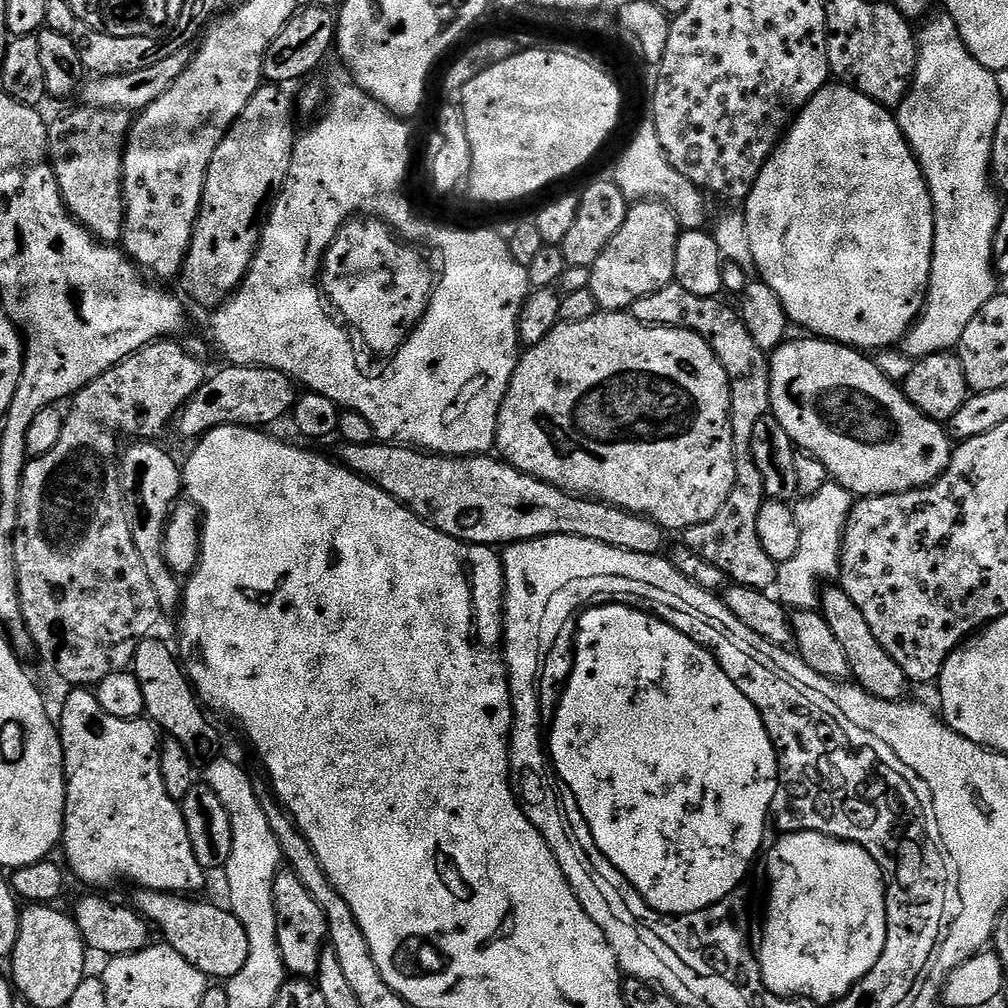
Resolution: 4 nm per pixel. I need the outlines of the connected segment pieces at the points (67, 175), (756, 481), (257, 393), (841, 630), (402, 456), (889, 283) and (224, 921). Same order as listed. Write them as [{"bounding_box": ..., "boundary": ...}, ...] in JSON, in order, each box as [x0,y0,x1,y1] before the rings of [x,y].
[{"bounding_box":[48,106,133,245],"boundary":[[[79,106],[61,120],[52,120],[48,130],[48,159],[58,178],[60,193],[69,213],[92,231],[97,240],[119,245],[124,238],[124,148],[132,130],[133,117],[121,108]]]},{"bounding_box":[630,282,778,590],"boundary":[[[673,282],[646,298],[638,298],[638,302],[634,302],[634,306],[630,310],[630,315],[643,324],[666,328],[685,328],[698,334],[714,350],[718,362],[722,362],[728,375],[728,385],[732,395],[730,414],[732,415],[732,437],[736,447],[736,481],[732,487],[730,498],[726,498],[726,506],[722,506],[722,510],[718,510],[718,514],[714,514],[714,518],[710,518],[710,522],[702,522],[698,526],[685,528],[682,533],[682,543],[690,550],[694,550],[694,554],[698,554],[698,558],[710,562],[710,566],[718,566],[718,570],[722,570],[722,574],[726,574],[731,583],[768,590],[776,583],[778,566],[772,561],[770,554],[766,554],[766,550],[762,550],[762,542],[758,542],[758,510],[762,510],[766,497],[762,486],[762,474],[758,474],[758,466],[752,457],[752,431],[754,422],[758,422],[758,418],[769,415],[772,406],[769,357],[760,349],[758,342],[754,342],[754,338],[750,338],[750,330],[746,330],[739,311],[733,305],[731,308],[730,305],[723,304],[721,300],[715,296],[698,297],[690,294],[688,290],[684,290],[677,282]]]},{"bounding_box":[174,366,298,441],"boundary":[[[224,366],[221,372],[216,372],[205,379],[204,385],[185,402],[178,413],[178,419],[174,424],[174,432],[184,440],[195,441],[202,438],[212,428],[221,428],[227,424],[237,424],[243,428],[260,428],[272,424],[291,413],[298,395],[298,388],[292,379],[278,370],[269,368],[242,368],[239,366]]]},{"bounding_box":[818,586,910,701],"boundary":[[[839,586],[828,589],[825,587],[819,593],[818,611],[826,618],[831,632],[838,637],[842,651],[846,653],[846,662],[850,662],[852,671],[851,679],[874,694],[874,698],[903,701],[910,687],[908,675],[902,670],[902,666],[898,666],[898,662],[894,662],[894,658],[890,658],[890,654],[886,654],[886,650],[882,650],[882,642],[874,638],[874,630],[870,630],[862,610],[854,606],[850,594],[846,594],[846,590]]]},{"bounding_box":[338,442,665,556],"boundary":[[[379,442],[341,443],[339,447],[338,460],[344,467],[366,478],[374,486],[386,490],[386,494],[393,496],[399,504],[407,506],[421,520],[434,525],[439,532],[456,540],[464,540],[468,544],[507,546],[518,540],[541,540],[544,536],[573,536],[590,538],[594,542],[602,542],[606,546],[614,546],[618,550],[634,554],[655,556],[665,551],[665,529],[658,527],[650,518],[627,512],[613,504],[605,504],[603,500],[564,492],[558,486],[519,472],[514,465],[503,459],[491,460],[493,457],[488,454],[450,457],[417,450],[411,446]]]},{"bounding_box":[742,82,936,350],"boundary":[[[832,82],[818,94],[814,94],[808,105],[798,113],[781,141],[770,154],[766,166],[758,174],[748,199],[743,201],[742,215],[750,234],[750,250],[754,253],[754,262],[759,279],[774,294],[786,310],[789,321],[800,328],[809,328],[816,338],[833,340],[836,344],[846,344],[857,350],[883,350],[899,345],[916,322],[924,307],[924,298],[928,294],[930,270],[932,269],[932,251],[934,250],[934,230],[936,229],[936,211],[932,195],[920,163],[902,134],[900,123],[889,109],[878,102],[866,98],[866,94],[839,82]]]},{"bounding_box":[131,890,250,982],"boundary":[[[147,890],[133,891],[131,907],[135,908],[153,929],[161,932],[163,939],[183,958],[190,967],[196,968],[203,976],[216,982],[227,982],[246,966],[246,958],[250,958],[250,938],[246,938],[246,926],[238,922],[238,918],[227,907],[219,908],[216,904],[203,904],[200,898],[185,898],[180,894],[170,892],[149,892]]]}]

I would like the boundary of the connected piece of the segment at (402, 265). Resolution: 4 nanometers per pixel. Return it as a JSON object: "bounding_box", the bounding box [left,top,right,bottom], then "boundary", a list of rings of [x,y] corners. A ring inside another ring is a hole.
{"bounding_box":[322,218,434,358],"boundary":[[[353,218],[341,228],[324,255],[322,292],[327,303],[339,313],[343,323],[359,337],[362,344],[364,339],[365,346],[383,358],[392,357],[408,341],[408,335],[420,325],[428,301],[432,299],[434,272],[432,276],[427,262],[416,248],[419,247],[402,240],[379,218]]]}

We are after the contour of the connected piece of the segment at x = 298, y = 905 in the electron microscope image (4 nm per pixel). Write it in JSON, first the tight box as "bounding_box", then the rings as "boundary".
{"bounding_box":[272,870,328,978],"boundary":[[[291,870],[278,873],[272,893],[278,918],[278,946],[285,969],[296,978],[315,977],[328,938],[328,923],[322,914],[322,906],[310,898],[310,890],[302,886],[302,878],[298,878],[298,874]]]}

